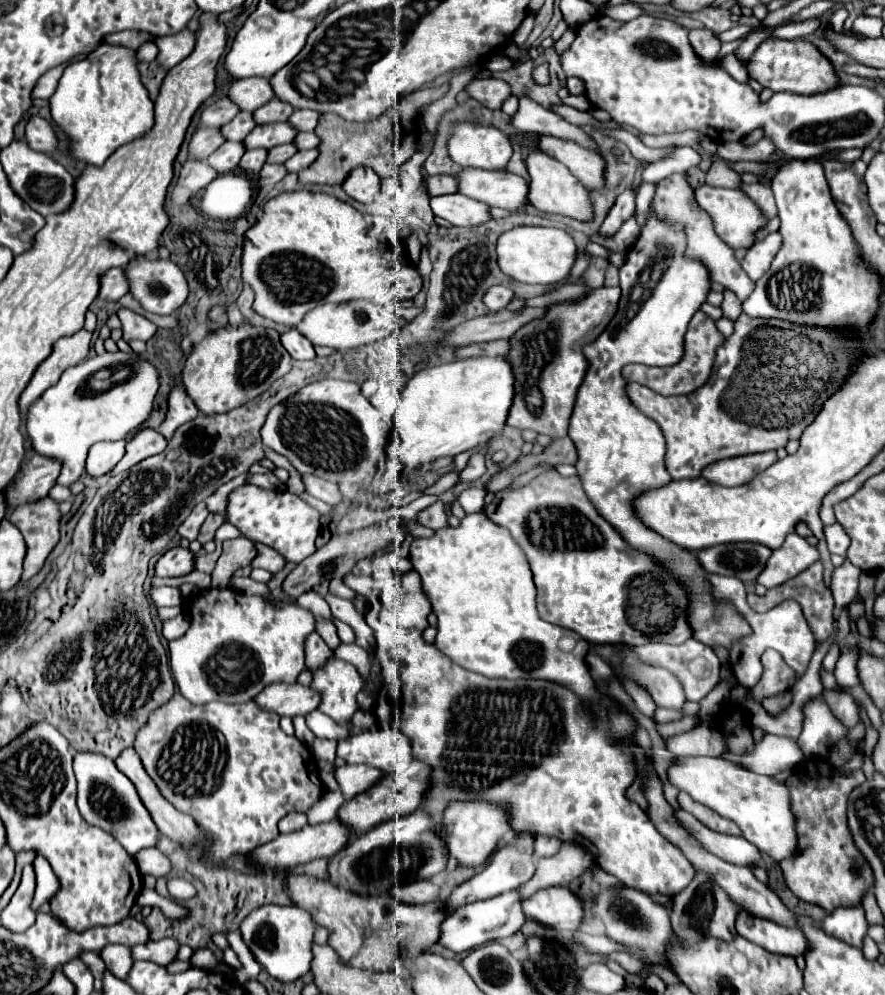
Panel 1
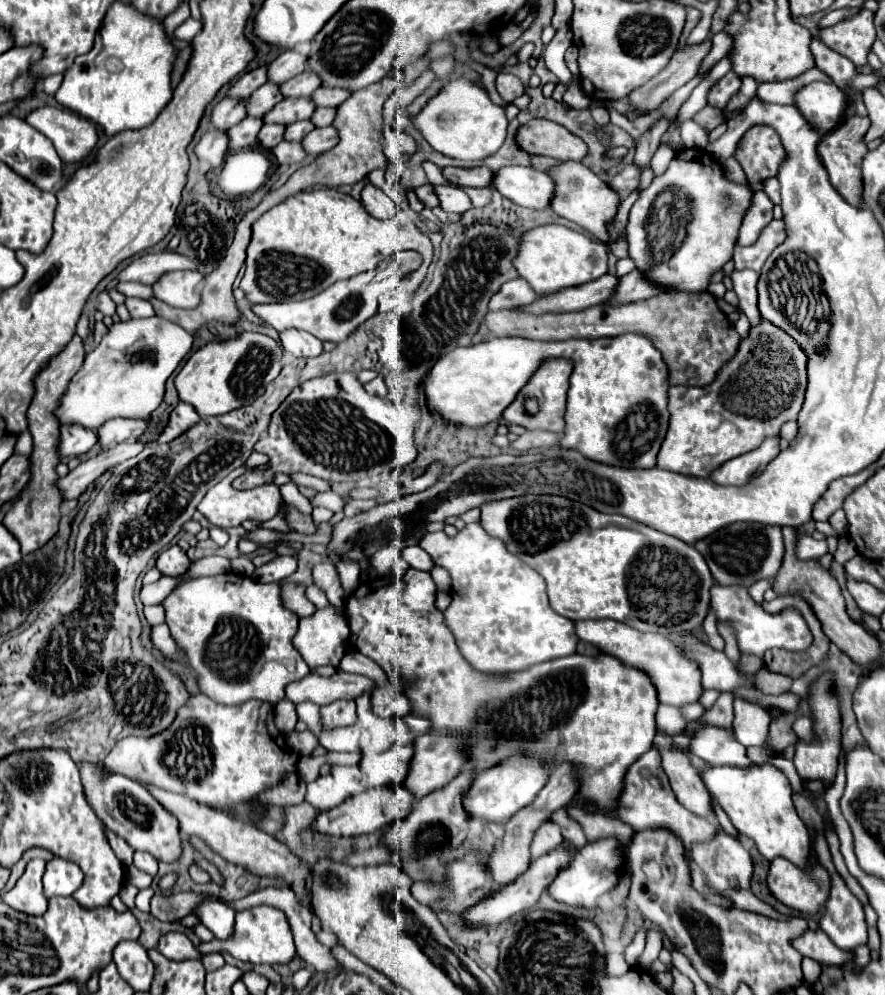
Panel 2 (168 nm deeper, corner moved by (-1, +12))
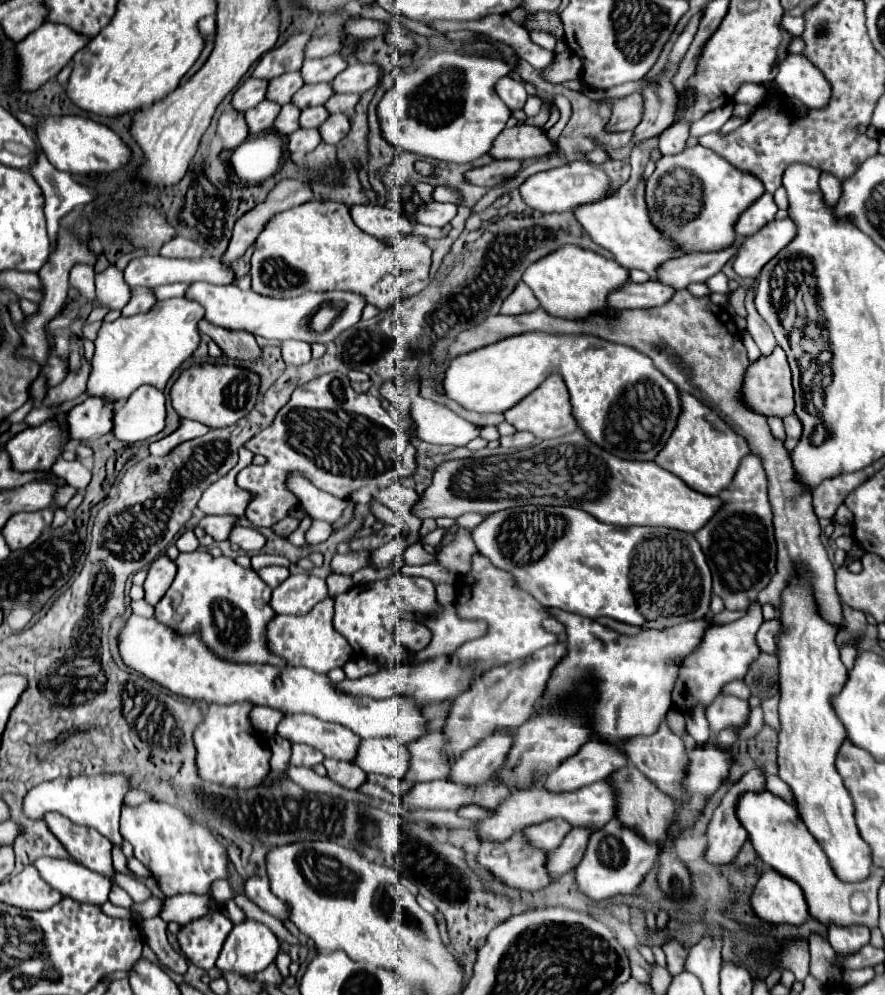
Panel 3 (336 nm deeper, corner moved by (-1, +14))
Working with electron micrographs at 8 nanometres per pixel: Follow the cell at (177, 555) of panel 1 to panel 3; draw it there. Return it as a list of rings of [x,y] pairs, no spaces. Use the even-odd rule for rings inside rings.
[[[162,554],[148,570],[148,576],[144,582],[144,600],[150,606],[156,606],[160,598],[166,594],[166,590],[170,588],[174,576],[176,576],[174,562],[166,554]]]

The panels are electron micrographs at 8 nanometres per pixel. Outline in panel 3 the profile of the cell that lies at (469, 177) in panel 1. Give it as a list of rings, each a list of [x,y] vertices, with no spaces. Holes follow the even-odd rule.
[[[574,160],[566,166],[552,168],[552,170],[530,176],[520,186],[520,194],[530,208],[536,208],[540,212],[570,212],[570,210],[576,210],[578,206],[604,200],[610,194],[610,178],[606,176],[604,170],[584,160]]]

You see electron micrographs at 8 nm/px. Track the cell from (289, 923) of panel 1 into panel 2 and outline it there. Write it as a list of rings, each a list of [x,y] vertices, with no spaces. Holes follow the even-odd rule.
[[[266,904],[238,912],[232,938],[228,942],[222,942],[222,948],[218,950],[226,950],[241,961],[254,964],[288,964],[296,956],[296,944],[292,940],[292,930],[286,914]]]

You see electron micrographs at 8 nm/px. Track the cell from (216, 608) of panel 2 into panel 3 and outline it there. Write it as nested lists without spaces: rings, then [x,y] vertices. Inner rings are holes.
[[[194,550],[188,554],[180,554],[176,560],[176,578],[160,604],[156,604],[156,620],[162,624],[170,624],[170,628],[176,628],[176,632],[202,632],[202,640],[212,648],[218,656],[224,656],[226,660],[240,660],[240,662],[256,662],[256,664],[286,664],[286,660],[272,656],[272,652],[266,650],[264,644],[264,628],[268,620],[274,616],[274,610],[270,608],[270,594],[272,590],[260,580],[260,576],[252,568],[242,568],[236,564],[236,560],[220,556],[214,558],[210,552]]]

